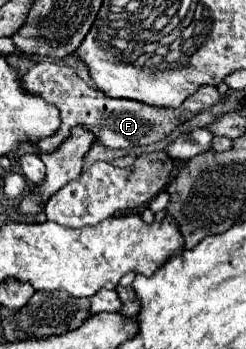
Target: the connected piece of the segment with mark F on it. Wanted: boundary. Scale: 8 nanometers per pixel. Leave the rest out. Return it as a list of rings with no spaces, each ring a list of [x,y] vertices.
[[[55,61],[35,63],[25,75],[19,75],[19,81],[23,89],[29,89],[27,93],[35,93],[47,99],[61,113],[61,125],[55,131],[55,137],[47,137],[43,141],[31,141],[33,145],[37,145],[41,153],[53,153],[71,135],[71,129],[77,125],[89,129],[95,135],[97,143],[109,149],[145,147],[165,139],[169,133],[173,133],[177,125],[189,121],[193,115],[201,113],[203,109],[209,109],[223,101],[223,95],[217,91],[217,87],[211,87],[211,85],[201,87],[197,93],[185,99],[183,109],[163,109],[163,107],[151,107],[131,99],[113,99],[113,97],[107,97],[103,91],[87,85],[69,65],[55,63]]]

